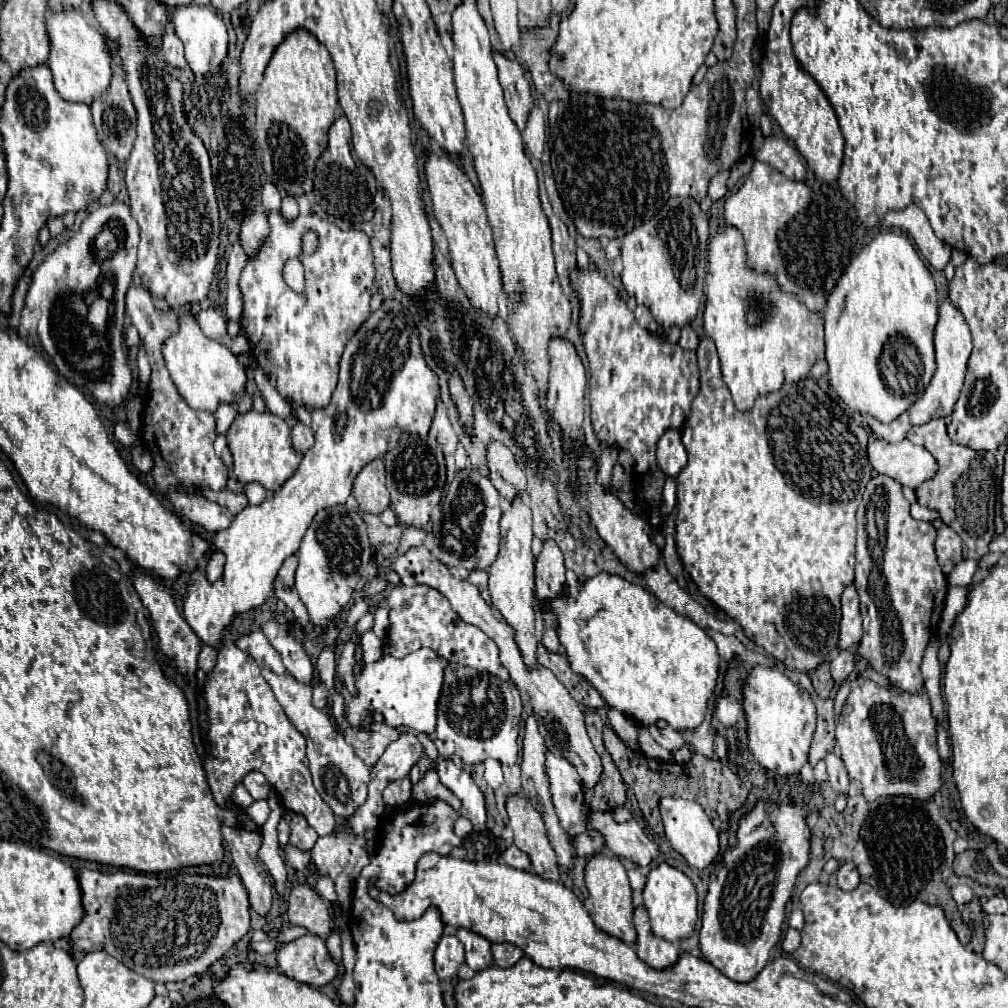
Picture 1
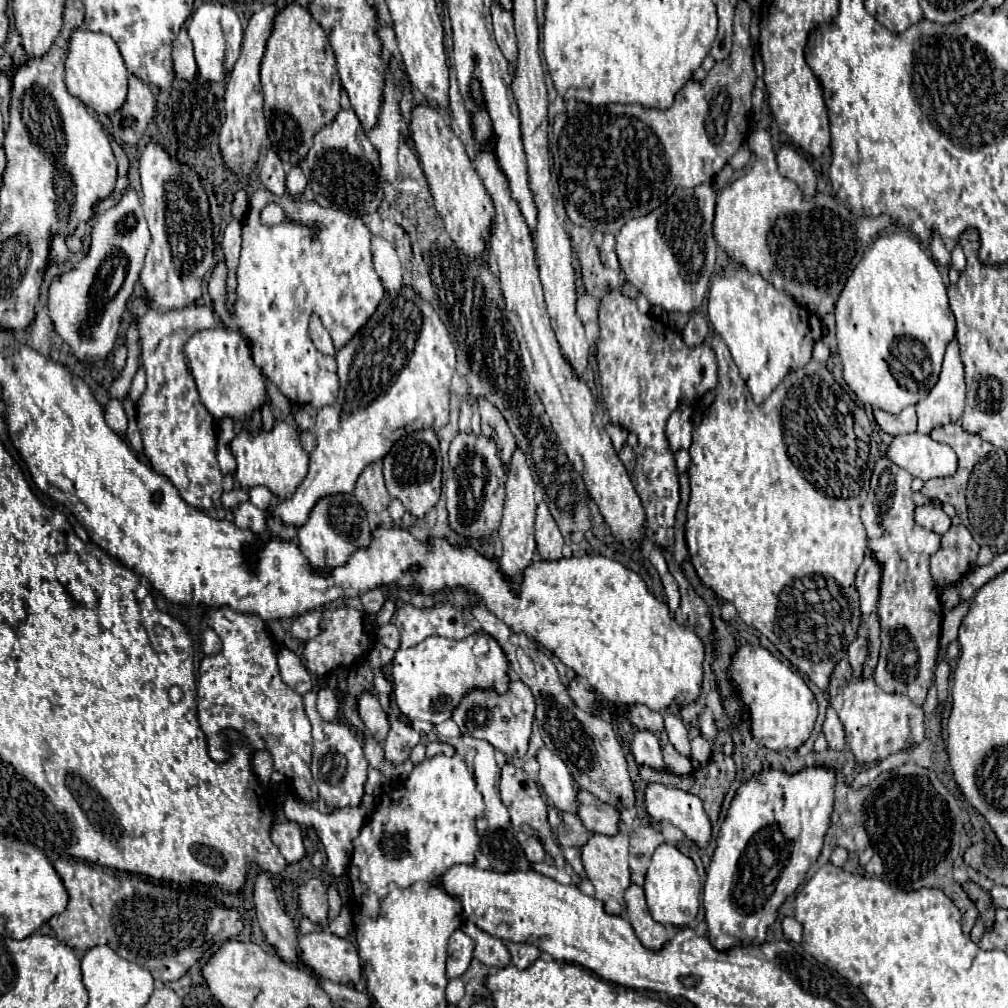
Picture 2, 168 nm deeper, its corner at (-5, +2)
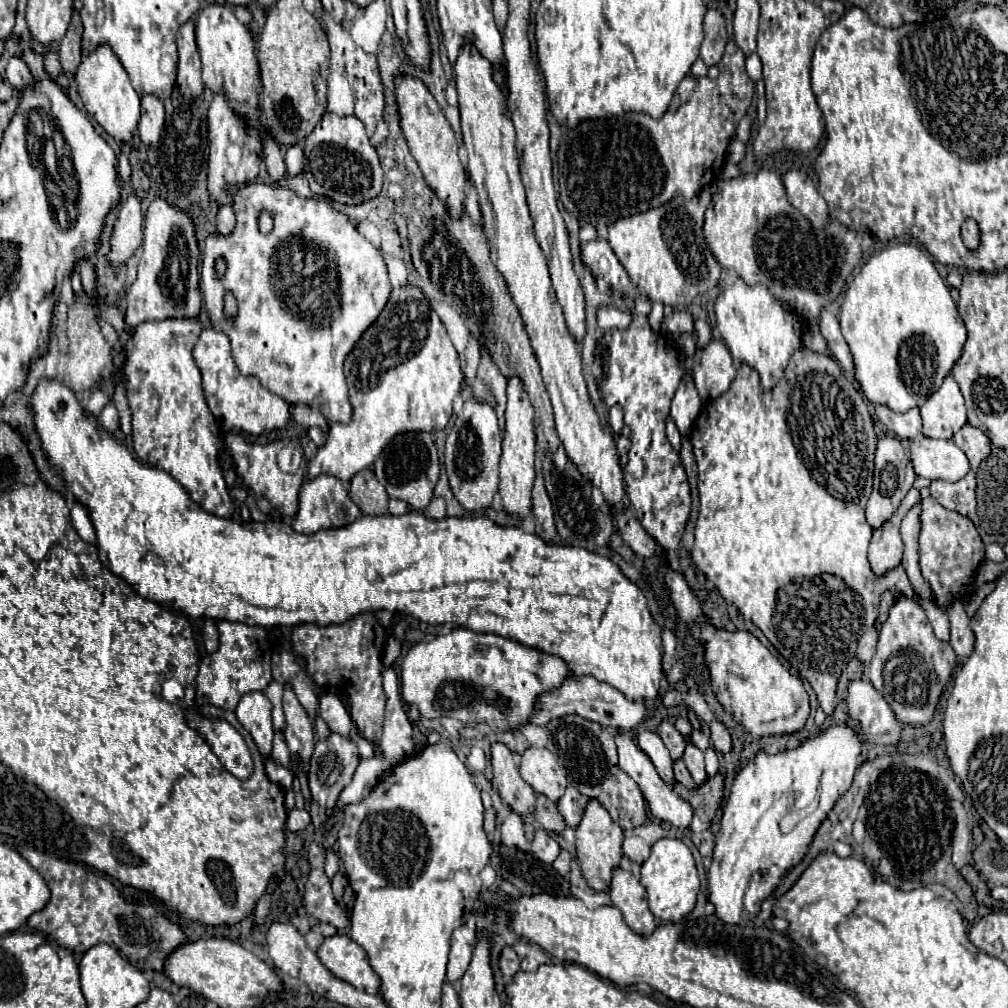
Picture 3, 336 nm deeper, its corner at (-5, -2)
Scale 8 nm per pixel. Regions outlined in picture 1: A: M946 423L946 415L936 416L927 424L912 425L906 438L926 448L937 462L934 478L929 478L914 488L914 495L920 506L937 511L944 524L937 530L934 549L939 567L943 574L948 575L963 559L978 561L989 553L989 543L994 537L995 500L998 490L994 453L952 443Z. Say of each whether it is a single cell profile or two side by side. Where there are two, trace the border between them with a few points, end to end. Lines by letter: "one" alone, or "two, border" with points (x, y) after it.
A: two, border (944, 525), (948, 525), (960, 539), (961, 556), (963, 558)

